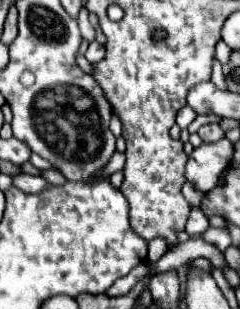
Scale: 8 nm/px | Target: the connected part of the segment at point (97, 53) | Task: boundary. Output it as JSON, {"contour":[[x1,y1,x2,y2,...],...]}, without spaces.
{"contour":[[91,42,89,48,87,48,87,52,85,52,85,58,87,58,91,64,95,64,95,62,103,60,103,56,105,56,105,48,103,48,101,44,97,44,97,42]]}

